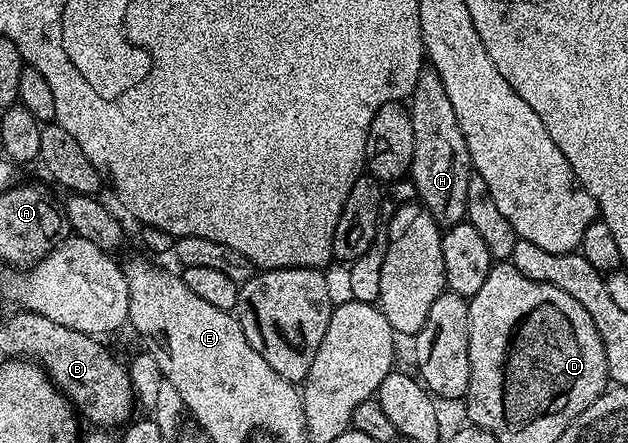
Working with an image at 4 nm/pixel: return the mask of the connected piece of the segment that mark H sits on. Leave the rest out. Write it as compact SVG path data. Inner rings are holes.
M424 68L417 79L417 87L413 87L409 98L409 112L415 140L409 180L415 185L416 198L439 226L456 225L467 215L467 192L473 170L469 147L465 147L457 115L453 115L453 103L449 103L445 83L441 83L434 69Z

